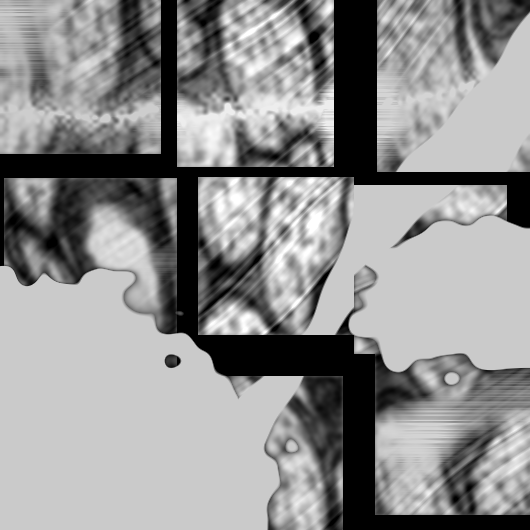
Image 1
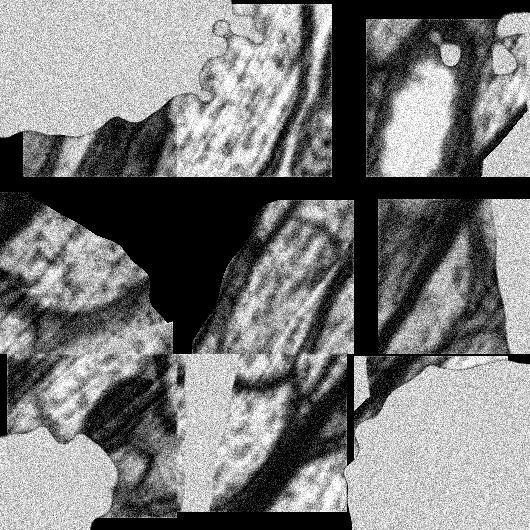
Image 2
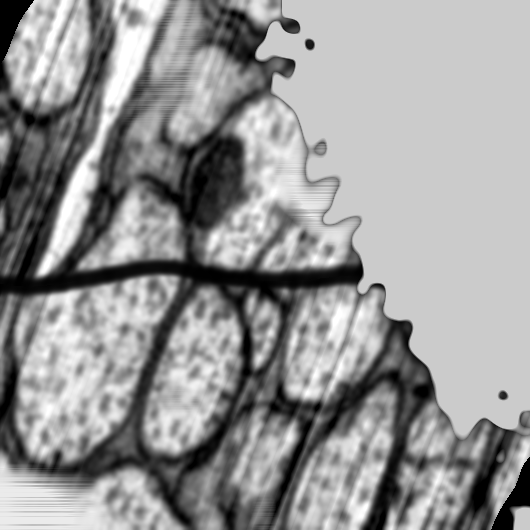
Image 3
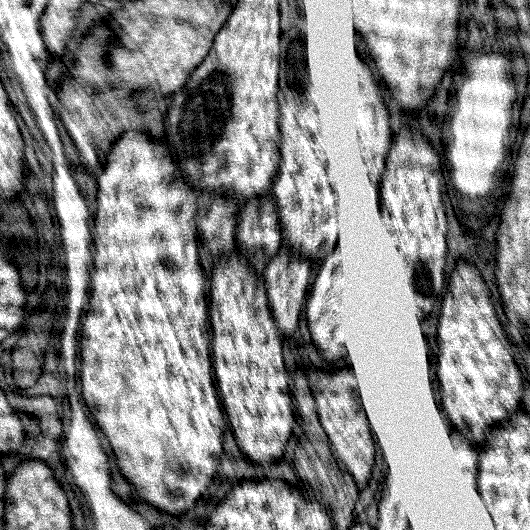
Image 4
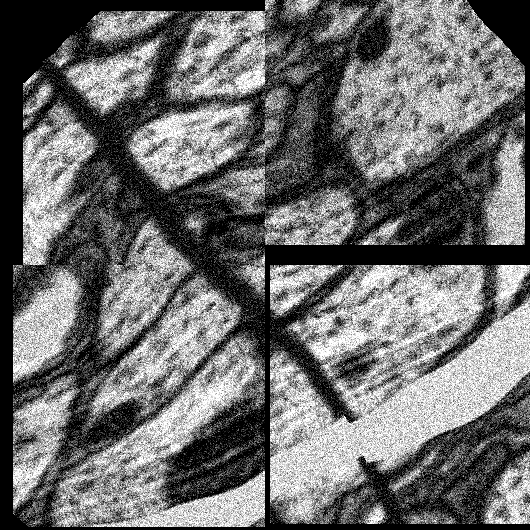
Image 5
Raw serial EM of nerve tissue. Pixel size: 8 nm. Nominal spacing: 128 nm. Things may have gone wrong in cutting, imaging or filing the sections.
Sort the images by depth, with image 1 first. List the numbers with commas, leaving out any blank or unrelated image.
1, 2, 3, 4, 5

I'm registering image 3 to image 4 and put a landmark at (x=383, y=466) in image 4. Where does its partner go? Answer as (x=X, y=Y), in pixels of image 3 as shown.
(x=280, y=503)

